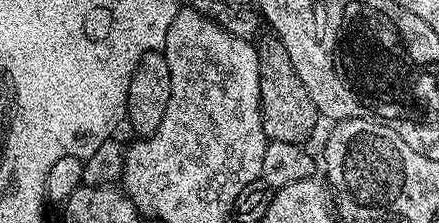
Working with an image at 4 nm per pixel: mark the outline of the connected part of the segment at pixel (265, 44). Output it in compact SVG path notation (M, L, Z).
M267 33L258 40L257 50L263 98L263 132L270 141L306 144L315 127L317 112L305 85L301 85L301 77L297 77L297 69L293 69L293 61L289 61L285 45L274 34Z

